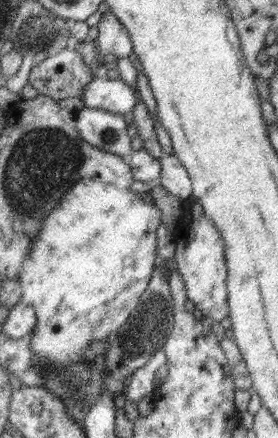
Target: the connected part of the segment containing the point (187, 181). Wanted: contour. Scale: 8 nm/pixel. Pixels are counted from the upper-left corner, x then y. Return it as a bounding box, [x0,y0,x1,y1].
[157,154,192,198]

